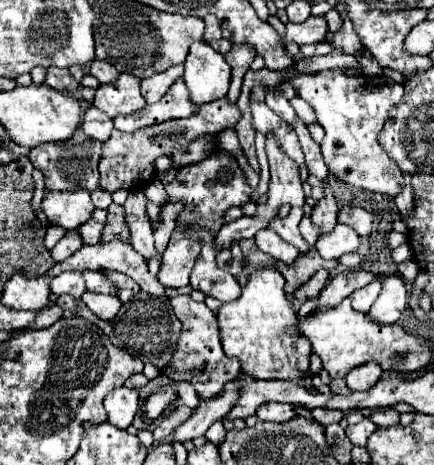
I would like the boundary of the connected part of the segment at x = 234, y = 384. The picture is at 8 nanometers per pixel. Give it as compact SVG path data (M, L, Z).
M231 380L227 382L223 394L203 400L191 414L191 418L187 422L183 422L183 426L175 428L173 434L173 442L185 442L185 440L193 440L197 436L205 436L207 428L215 422L215 420L223 420L229 410L235 406L235 402L239 400L239 392L241 392L241 384L239 380Z

